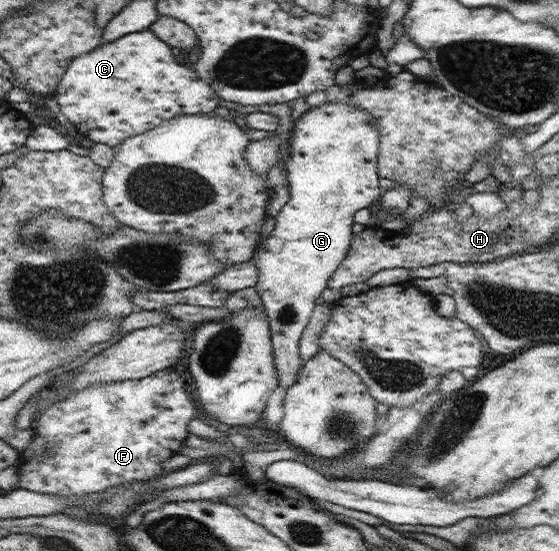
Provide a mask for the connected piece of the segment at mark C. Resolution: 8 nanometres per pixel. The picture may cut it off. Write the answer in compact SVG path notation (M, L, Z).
M148 29L123 35L113 42L97 46L73 58L61 75L55 93L61 113L75 125L79 135L112 148L124 139L153 129L165 120L181 115L212 113L221 100L219 95L197 75L196 70L186 60L177 60L171 48Z

